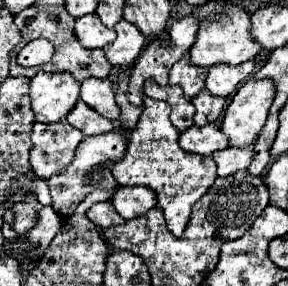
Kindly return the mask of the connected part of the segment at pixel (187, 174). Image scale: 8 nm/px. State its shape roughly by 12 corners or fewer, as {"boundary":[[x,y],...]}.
{"boundary":[[144,96],[120,186],[158,194],[168,230],[182,236],[216,162],[178,146],[170,106]]}

